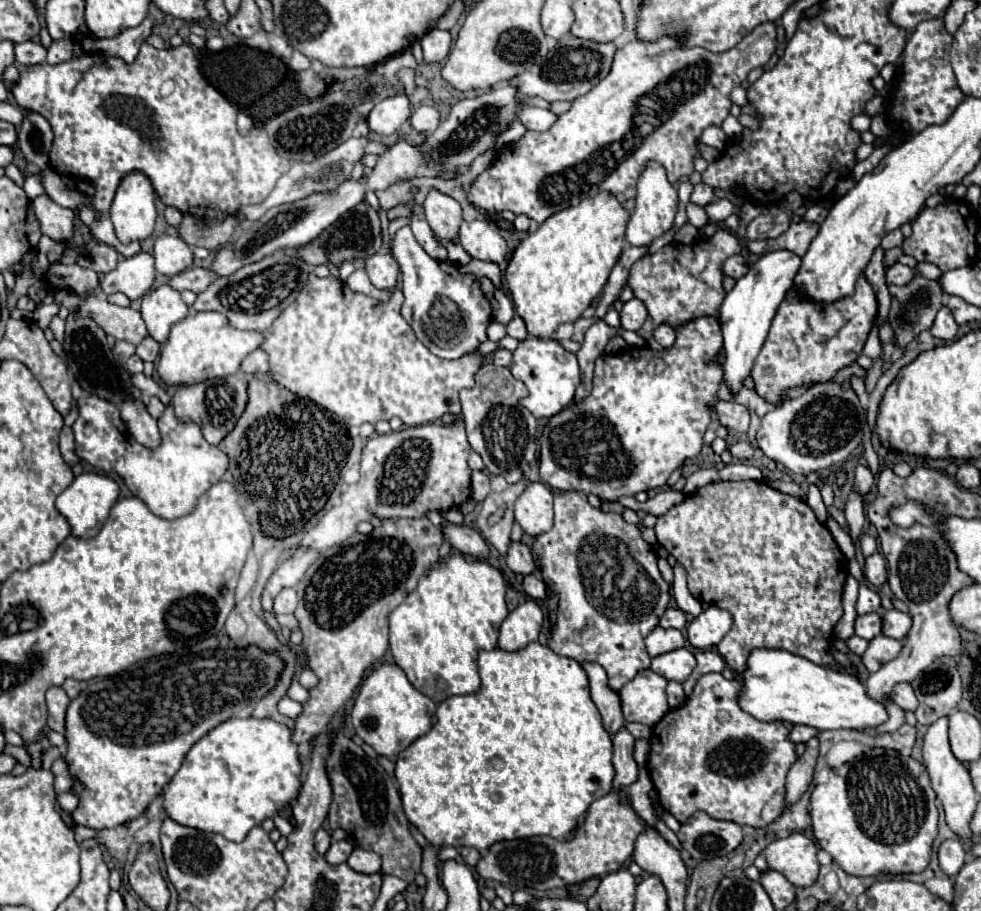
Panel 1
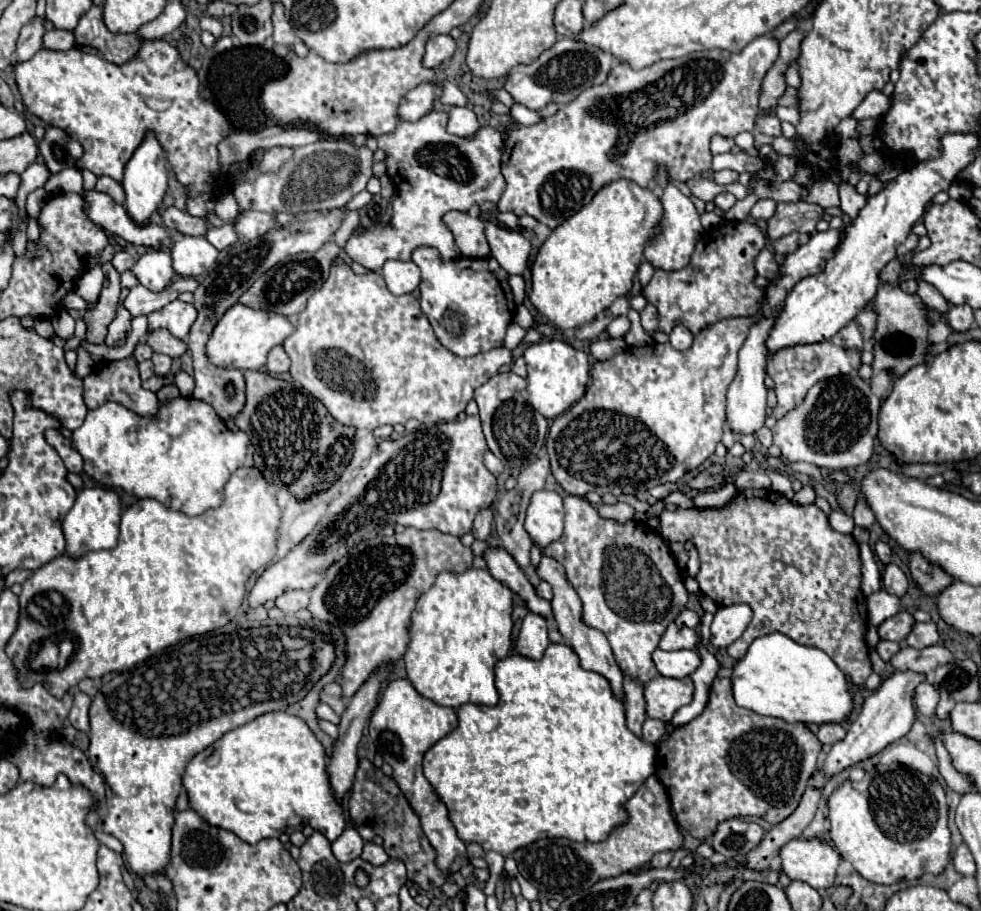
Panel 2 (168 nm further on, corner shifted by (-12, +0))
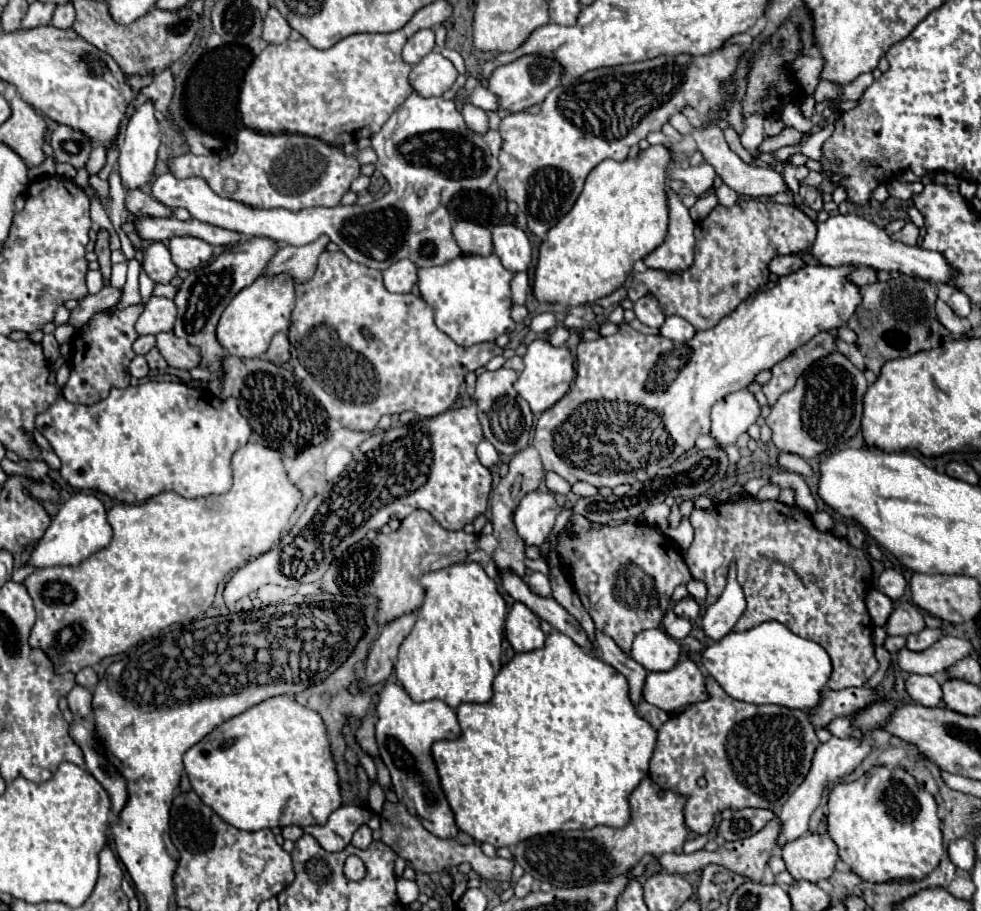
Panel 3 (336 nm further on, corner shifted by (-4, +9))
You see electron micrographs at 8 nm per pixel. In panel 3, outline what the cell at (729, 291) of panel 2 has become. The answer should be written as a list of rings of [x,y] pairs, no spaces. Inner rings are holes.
[[[738,200],[732,208],[716,206],[708,218],[708,222],[696,226],[692,266],[684,272],[648,268],[644,274],[634,274],[628,288],[632,302],[642,296],[654,296],[666,316],[676,314],[688,320],[696,330],[714,328],[722,316],[734,312],[740,302],[768,282],[766,266],[774,256],[808,250],[816,236],[814,222],[790,204]]]

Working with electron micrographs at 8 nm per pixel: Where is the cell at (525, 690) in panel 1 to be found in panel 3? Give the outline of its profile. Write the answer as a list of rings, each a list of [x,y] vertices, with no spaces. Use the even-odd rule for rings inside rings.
[[[552,632],[546,636],[546,644],[532,652],[520,652],[516,654],[508,664],[502,666],[498,676],[494,678],[494,696],[492,700],[484,704],[460,704],[456,708],[458,720],[460,720],[460,736],[456,740],[438,740],[432,746],[432,758],[438,768],[440,784],[446,794],[446,800],[454,812],[456,826],[470,834],[478,842],[488,842],[496,848],[502,846],[514,846],[520,840],[538,836],[538,834],[550,834],[560,830],[592,830],[596,826],[612,826],[622,828],[630,822],[630,806],[628,806],[628,794],[640,784],[642,778],[648,776],[648,762],[654,750],[656,742],[656,730],[642,718],[638,718],[634,704],[628,698],[628,682],[626,678],[616,672],[612,666],[602,662],[600,658],[584,652],[572,638],[568,638],[562,632]]]

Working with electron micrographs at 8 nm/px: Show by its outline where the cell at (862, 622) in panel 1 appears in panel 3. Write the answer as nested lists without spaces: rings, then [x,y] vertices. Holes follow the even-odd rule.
[[[902,602],[894,608],[892,616],[888,618],[888,624],[884,624],[884,630],[890,636],[908,636],[908,634],[916,634],[924,628],[924,620],[920,610],[914,610],[914,604],[910,602]]]

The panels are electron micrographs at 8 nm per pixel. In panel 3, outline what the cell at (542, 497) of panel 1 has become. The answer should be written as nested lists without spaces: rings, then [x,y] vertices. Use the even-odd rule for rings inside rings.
[[[528,492],[514,512],[514,522],[522,540],[530,546],[540,546],[550,534],[558,510],[552,492]]]

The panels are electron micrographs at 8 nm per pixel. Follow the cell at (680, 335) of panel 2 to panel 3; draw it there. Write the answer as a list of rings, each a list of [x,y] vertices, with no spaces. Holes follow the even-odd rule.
[[[666,316],[664,324],[662,324],[662,328],[660,328],[660,334],[662,334],[664,338],[668,338],[668,340],[686,342],[686,340],[690,340],[690,338],[696,334],[696,330],[694,330],[692,324],[688,324],[688,322],[686,322],[684,318],[680,318],[680,316]]]

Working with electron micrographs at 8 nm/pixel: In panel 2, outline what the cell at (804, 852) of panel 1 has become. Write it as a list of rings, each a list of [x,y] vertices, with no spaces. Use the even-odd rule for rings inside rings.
[[[794,839],[780,851],[782,869],[792,881],[804,881],[814,889],[834,885],[840,855],[834,847],[820,839]]]

